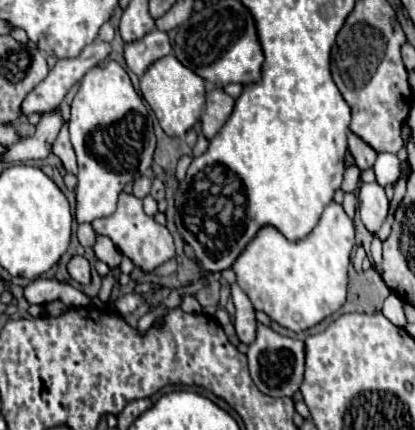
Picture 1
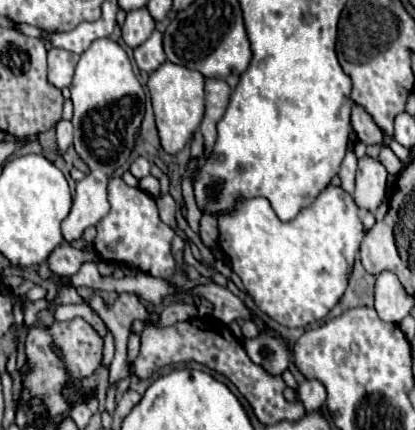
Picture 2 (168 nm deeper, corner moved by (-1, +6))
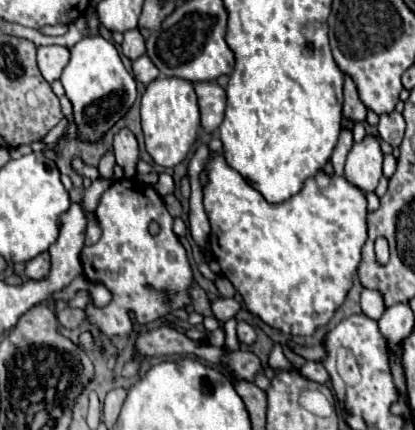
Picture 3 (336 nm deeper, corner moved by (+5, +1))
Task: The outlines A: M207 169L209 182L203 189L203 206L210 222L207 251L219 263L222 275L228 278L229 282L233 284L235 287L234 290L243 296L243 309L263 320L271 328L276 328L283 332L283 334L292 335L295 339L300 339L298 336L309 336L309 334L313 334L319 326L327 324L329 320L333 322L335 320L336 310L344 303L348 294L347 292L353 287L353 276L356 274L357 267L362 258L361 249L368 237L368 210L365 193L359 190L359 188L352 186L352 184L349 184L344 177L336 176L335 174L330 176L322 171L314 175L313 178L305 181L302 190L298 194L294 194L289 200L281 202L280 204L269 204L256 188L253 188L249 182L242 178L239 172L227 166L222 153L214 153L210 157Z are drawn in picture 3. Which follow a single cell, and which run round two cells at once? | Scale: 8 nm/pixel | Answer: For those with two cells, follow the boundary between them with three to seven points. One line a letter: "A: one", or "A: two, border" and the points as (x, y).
A: one

